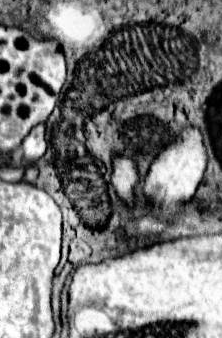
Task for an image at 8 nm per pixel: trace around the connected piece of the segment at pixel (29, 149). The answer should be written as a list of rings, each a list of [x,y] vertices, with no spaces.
[[[37,124],[23,140],[23,154],[25,160],[29,160],[31,164],[37,162],[47,150],[47,142],[45,142],[45,124]]]

